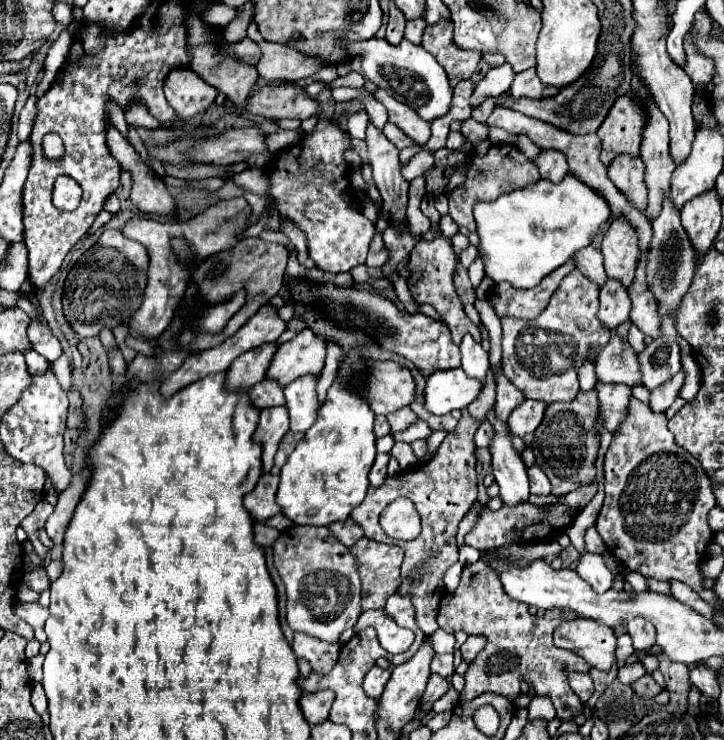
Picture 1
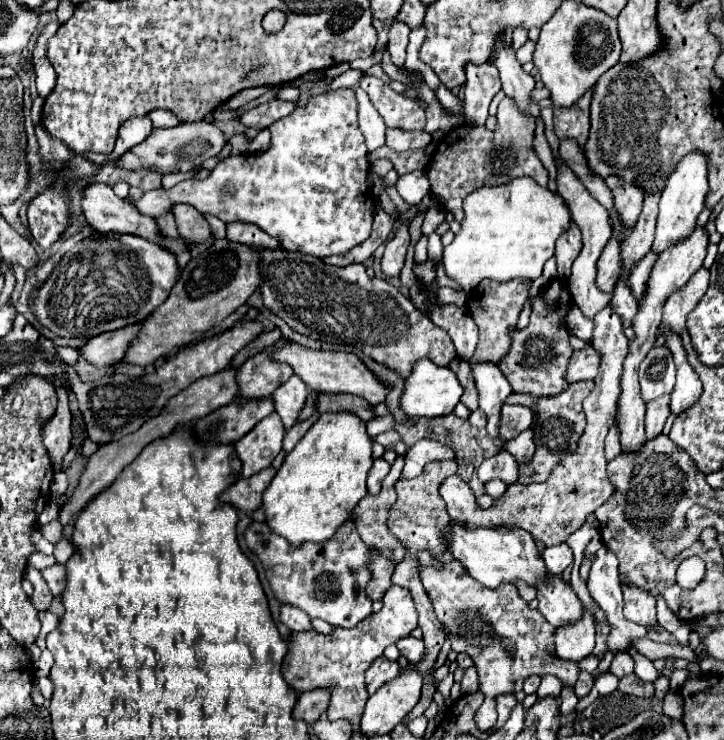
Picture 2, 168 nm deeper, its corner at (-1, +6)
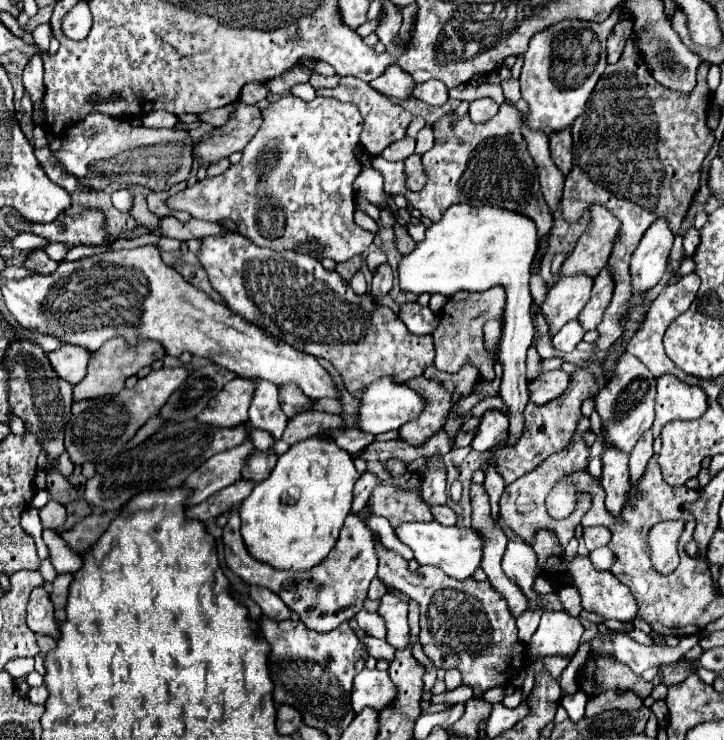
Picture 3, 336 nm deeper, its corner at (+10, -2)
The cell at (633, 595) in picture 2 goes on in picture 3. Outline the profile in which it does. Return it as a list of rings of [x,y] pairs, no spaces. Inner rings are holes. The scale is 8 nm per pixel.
[[[541,528],[535,534],[533,540],[533,550],[537,554],[537,568],[539,568],[539,576],[547,576],[551,578],[551,582],[555,586],[575,586],[581,594],[581,606],[583,610],[589,612],[597,612],[605,618],[613,618],[613,620],[621,620],[621,622],[631,622],[637,614],[637,602],[631,596],[629,588],[623,586],[609,570],[597,570],[593,568],[589,556],[579,556],[575,554],[575,558],[567,558],[563,546],[559,544],[557,536],[553,536],[553,530]]]

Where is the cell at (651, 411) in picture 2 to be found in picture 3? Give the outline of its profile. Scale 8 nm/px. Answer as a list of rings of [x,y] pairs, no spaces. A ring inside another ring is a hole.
[[[645,432],[645,436],[641,436],[641,440],[635,444],[635,448],[631,450],[629,456],[629,472],[631,472],[631,484],[637,488],[649,458],[653,456],[653,436],[651,432]]]

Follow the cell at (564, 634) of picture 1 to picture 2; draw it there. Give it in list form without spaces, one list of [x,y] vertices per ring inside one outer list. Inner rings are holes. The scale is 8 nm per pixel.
[[[552,576],[548,584],[538,586],[538,610],[554,628],[564,628],[584,616],[580,598],[560,576]]]

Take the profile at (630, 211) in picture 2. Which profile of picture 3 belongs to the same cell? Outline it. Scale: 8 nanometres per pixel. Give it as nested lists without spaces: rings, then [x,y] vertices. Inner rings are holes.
[[[603,206],[591,208],[591,220],[581,238],[577,240],[575,250],[563,262],[561,276],[587,274],[597,278],[597,272],[605,268],[607,258],[613,250],[613,238],[619,232],[619,220]]]

